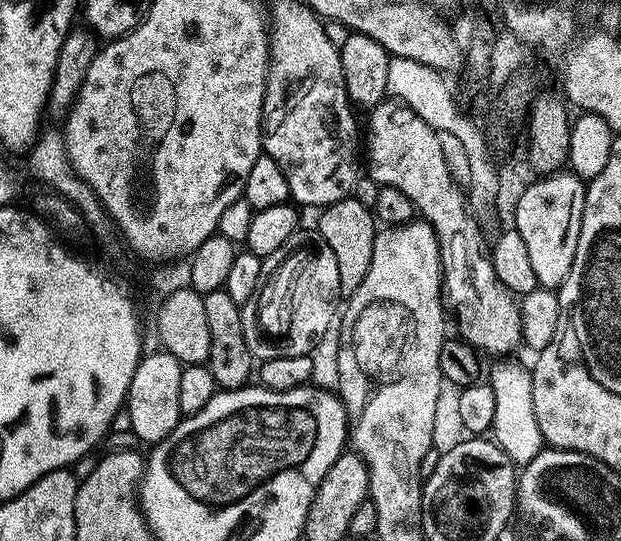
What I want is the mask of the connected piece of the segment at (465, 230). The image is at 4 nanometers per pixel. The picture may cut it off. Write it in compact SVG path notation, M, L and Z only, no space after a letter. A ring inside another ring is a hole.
M386 100L372 107L369 114L369 174L378 187L398 190L411 202L414 211L429 223L437 237L437 247L441 257L441 289L443 302L451 311L451 318L457 321L457 330L462 339L474 350L497 356L509 356L513 349L522 345L521 307L518 299L499 280L493 267L490 243L484 236L477 219L470 211L467 194L457 187L445 150L441 147L442 135L428 126L411 109L398 100Z

